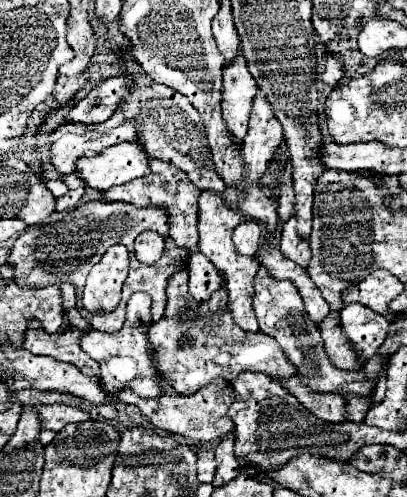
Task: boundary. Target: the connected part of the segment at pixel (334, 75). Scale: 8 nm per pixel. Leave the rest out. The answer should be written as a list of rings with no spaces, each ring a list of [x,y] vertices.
[[[326,52],[326,60],[328,60],[328,62],[326,62],[326,70],[320,74],[320,80],[326,82],[328,86],[336,86],[338,80],[344,76],[342,64],[336,62],[336,58],[332,58],[328,52]]]

